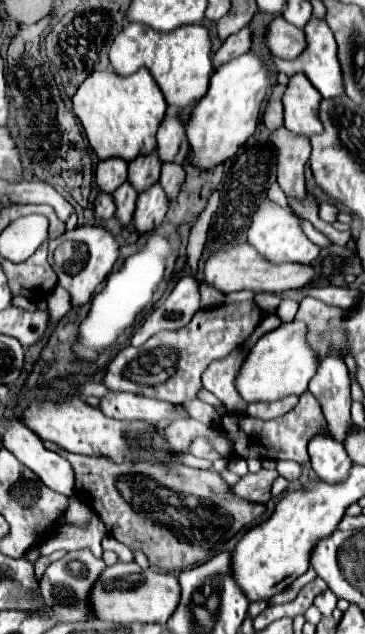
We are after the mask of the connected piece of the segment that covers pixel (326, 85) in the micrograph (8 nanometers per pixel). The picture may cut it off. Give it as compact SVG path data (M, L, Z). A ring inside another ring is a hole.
M311 18L311 24L307 24L305 28L305 36L307 36L307 52L303 52L303 56L299 56L299 60L279 60L275 58L275 68L277 72L283 72L287 76L293 74L305 74L309 78L309 82L321 92L323 98L335 98L335 96L345 96L343 94L343 76L341 76L341 64L339 64L339 56L337 56L337 44L333 38L333 32L329 30L329 26L323 20Z

